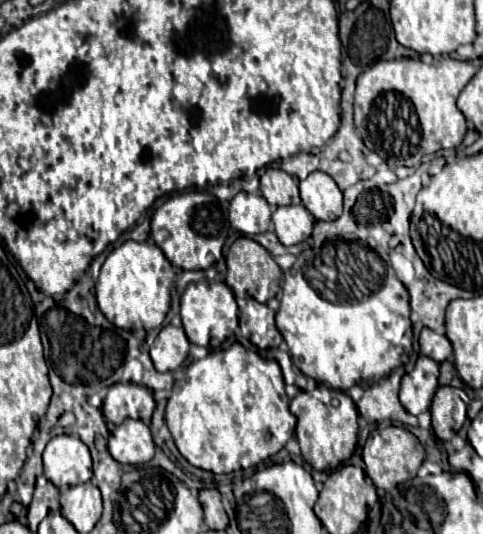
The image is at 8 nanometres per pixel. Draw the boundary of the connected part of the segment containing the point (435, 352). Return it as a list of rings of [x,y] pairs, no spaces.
[[[422,328],[419,344],[421,353],[432,358],[432,360],[436,360],[436,362],[444,362],[446,358],[452,356],[452,344],[448,342],[448,338],[444,334],[434,332],[434,330]]]

